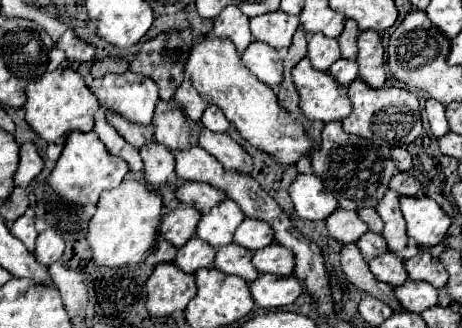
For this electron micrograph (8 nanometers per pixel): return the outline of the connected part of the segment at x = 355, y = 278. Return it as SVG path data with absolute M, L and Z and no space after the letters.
M350 244L350 246L344 246L342 250L342 270L348 278L348 282L352 282L356 288L360 288L362 292L386 302L390 308L398 310L398 312L404 312L402 304L398 302L398 298L394 296L394 290L392 286L386 286L384 282L378 282L374 278L374 274L370 272L368 268L368 262L364 260L364 256L360 254L358 246L356 244Z

